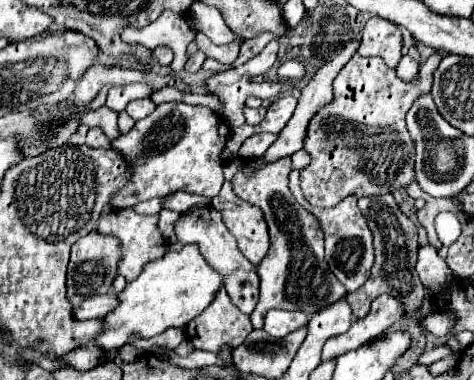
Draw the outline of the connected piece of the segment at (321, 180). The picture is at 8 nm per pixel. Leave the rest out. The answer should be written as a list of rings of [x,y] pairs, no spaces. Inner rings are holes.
[[[433,53],[421,67],[413,81],[405,83],[397,77],[393,69],[389,69],[381,57],[361,57],[355,55],[335,77],[335,99],[329,103],[313,121],[309,123],[309,133],[305,139],[305,149],[311,155],[311,165],[301,171],[301,189],[311,205],[317,207],[335,207],[347,195],[367,197],[393,193],[395,189],[405,187],[413,181],[413,157],[415,145],[407,133],[405,115],[411,109],[413,101],[431,91],[433,73],[441,63],[441,53]]]

